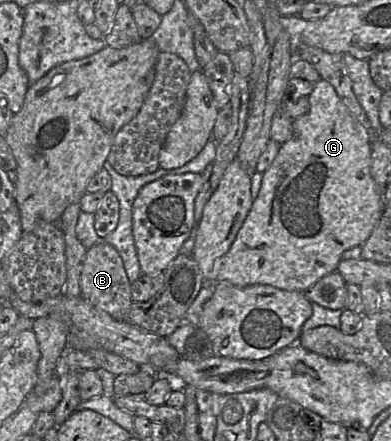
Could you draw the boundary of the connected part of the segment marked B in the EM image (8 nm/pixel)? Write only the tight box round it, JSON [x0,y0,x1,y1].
[80,241,132,321]

